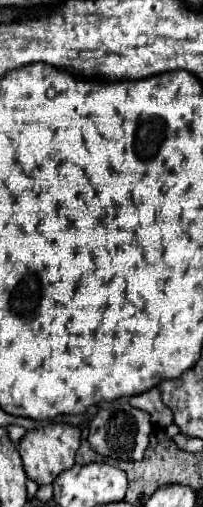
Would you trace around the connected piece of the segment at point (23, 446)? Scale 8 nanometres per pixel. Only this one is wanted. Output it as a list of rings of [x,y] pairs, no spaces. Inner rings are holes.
[[[63,422],[29,430],[19,442],[19,454],[25,464],[27,478],[35,480],[39,486],[51,484],[57,478],[57,474],[61,474],[63,470],[75,464],[75,452],[79,448],[79,442],[81,442],[81,430],[77,426]]]

